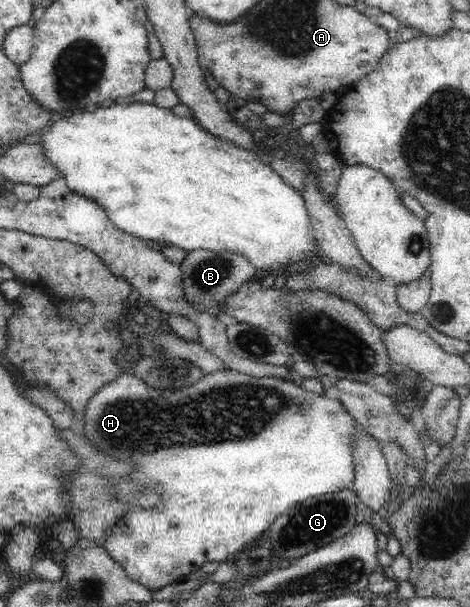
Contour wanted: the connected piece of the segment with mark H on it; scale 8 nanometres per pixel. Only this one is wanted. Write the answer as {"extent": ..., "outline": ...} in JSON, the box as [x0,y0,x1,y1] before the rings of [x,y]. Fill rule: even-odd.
{"extent":[85,373,359,590],"outline":[[[129,373],[117,376],[112,382],[104,385],[88,401],[85,417],[85,437],[97,448],[103,449],[121,459],[135,459],[137,469],[133,475],[139,477],[139,483],[159,483],[165,493],[165,505],[159,509],[125,510],[124,519],[127,519],[127,527],[120,532],[113,527],[106,531],[104,548],[110,556],[123,568],[125,574],[141,587],[149,590],[160,589],[167,585],[182,581],[184,577],[201,570],[201,565],[207,561],[232,561],[235,553],[243,547],[251,546],[263,531],[290,508],[311,498],[319,498],[322,495],[341,490],[354,489],[354,443],[358,440],[359,425],[357,420],[349,415],[344,407],[343,400],[330,399],[325,394],[317,394],[301,388],[297,381],[290,381],[274,377],[258,377],[255,375],[235,373],[205,374],[201,383],[195,383],[181,391],[155,391],[147,389],[137,377]]]}

